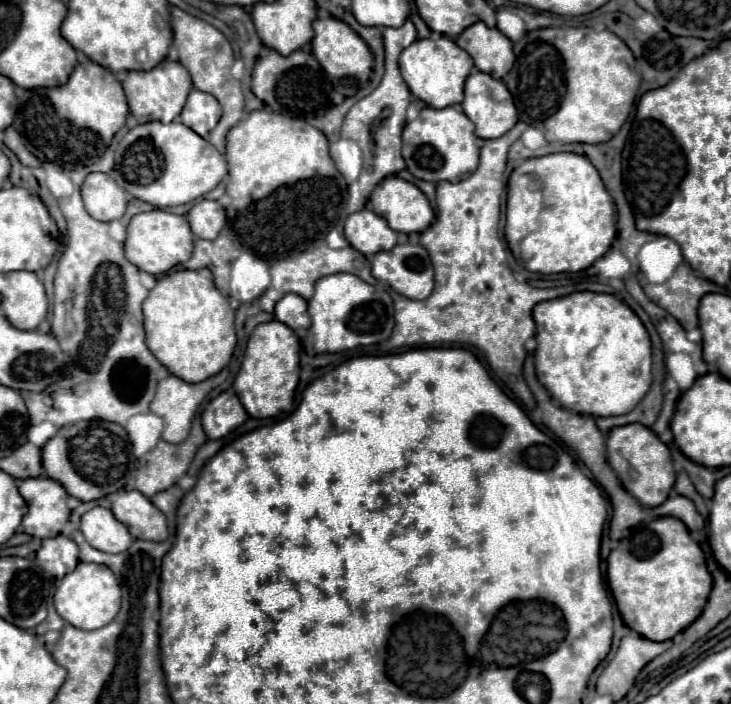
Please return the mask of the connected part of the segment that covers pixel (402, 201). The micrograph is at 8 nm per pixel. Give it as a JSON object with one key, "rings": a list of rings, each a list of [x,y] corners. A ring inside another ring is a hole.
{"rings":[[[396,175],[376,185],[370,203],[374,213],[382,215],[392,229],[402,233],[420,233],[428,229],[434,219],[428,197],[414,183]]]}

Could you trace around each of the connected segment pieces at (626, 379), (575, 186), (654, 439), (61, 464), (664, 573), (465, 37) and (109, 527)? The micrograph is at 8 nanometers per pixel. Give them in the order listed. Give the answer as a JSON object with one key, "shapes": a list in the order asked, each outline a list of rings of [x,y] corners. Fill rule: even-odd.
{"shapes":[[[[572,293],[552,301],[542,301],[534,307],[532,317],[536,321],[536,379],[548,389],[548,393],[560,401],[562,407],[582,415],[608,417],[630,413],[636,403],[646,395],[652,383],[652,351],[650,337],[638,315],[620,299],[608,293]]],[[[552,153],[522,161],[508,179],[506,241],[514,257],[536,273],[576,273],[588,269],[602,257],[616,237],[616,203],[606,191],[596,167],[586,155]]],[[[640,423],[614,427],[608,433],[606,455],[610,467],[618,473],[626,491],[632,493],[644,507],[658,507],[668,499],[676,481],[672,457],[666,443],[662,443],[652,429],[642,427]]],[[[82,421],[70,427],[62,427],[58,435],[54,435],[42,447],[42,465],[50,479],[66,487],[68,495],[80,501],[94,501],[118,491],[118,487],[110,485],[124,477],[128,467],[128,453],[130,443],[122,427],[106,421]]],[[[658,517],[654,521],[640,523],[632,537],[624,539],[616,549],[612,549],[608,555],[608,585],[616,599],[618,611],[630,629],[650,641],[666,641],[686,629],[702,613],[712,589],[712,577],[706,569],[704,551],[690,537],[686,525],[674,517]]],[[[482,21],[470,25],[456,43],[470,53],[474,65],[494,79],[502,79],[514,65],[512,41],[498,29],[486,27]]],[[[94,507],[84,513],[80,531],[94,549],[104,553],[122,553],[132,543],[132,535],[126,531],[126,527],[114,519],[110,509],[104,507]]]]}

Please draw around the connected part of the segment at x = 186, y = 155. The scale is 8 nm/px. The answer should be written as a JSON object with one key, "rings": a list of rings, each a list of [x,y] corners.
{"rings":[[[144,123],[130,129],[116,149],[116,167],[112,179],[136,199],[154,207],[174,207],[190,203],[212,191],[226,175],[226,157],[206,139],[194,135],[182,123]]]}

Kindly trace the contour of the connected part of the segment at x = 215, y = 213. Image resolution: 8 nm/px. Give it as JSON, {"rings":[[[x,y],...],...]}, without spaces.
{"rings":[[[202,199],[188,211],[188,223],[196,237],[216,239],[226,223],[226,211],[218,201]]]}

